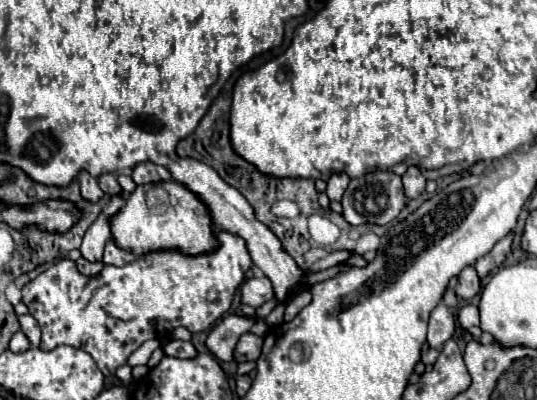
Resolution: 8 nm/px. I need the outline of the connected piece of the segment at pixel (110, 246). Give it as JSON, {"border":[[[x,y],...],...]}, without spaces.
{"border":[[[109,240],[105,244],[105,254],[103,254],[103,264],[113,264],[113,266],[123,266],[127,262],[133,262],[135,256],[127,250],[121,250],[115,246],[113,240]]]}

